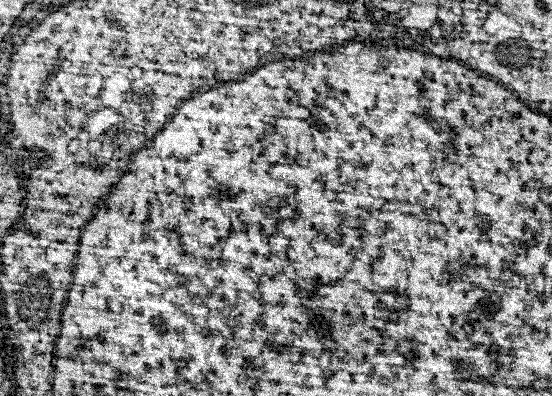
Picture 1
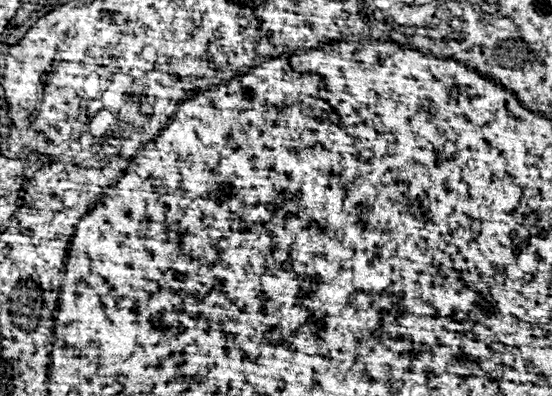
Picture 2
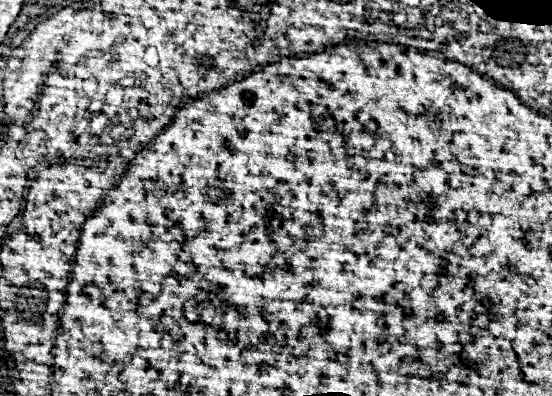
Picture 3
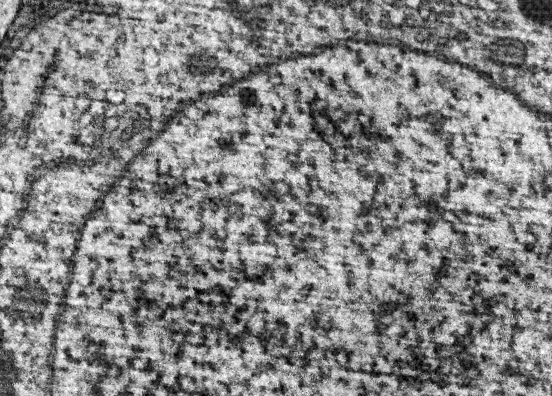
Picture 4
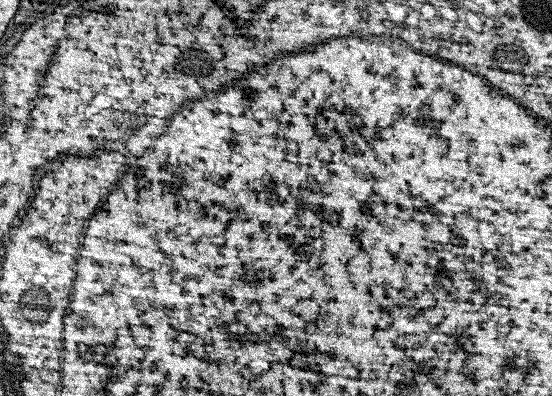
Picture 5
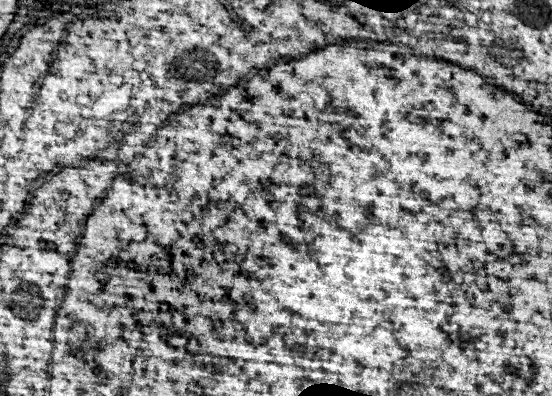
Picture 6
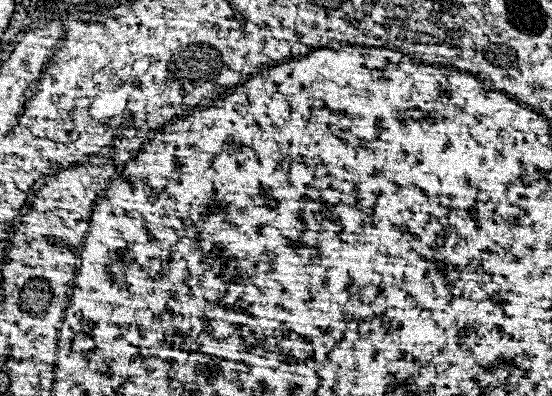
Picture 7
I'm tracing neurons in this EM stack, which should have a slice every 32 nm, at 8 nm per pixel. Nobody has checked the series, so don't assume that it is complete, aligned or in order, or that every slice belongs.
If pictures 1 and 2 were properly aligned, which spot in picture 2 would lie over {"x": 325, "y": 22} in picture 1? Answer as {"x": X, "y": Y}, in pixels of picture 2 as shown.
{"x": 319, "y": 20}

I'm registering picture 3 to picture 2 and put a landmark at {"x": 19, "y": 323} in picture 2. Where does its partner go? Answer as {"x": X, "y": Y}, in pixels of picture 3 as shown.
{"x": 25, "y": 317}

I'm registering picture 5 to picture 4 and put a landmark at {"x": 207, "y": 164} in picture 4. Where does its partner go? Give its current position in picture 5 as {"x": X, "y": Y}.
{"x": 215, "y": 162}

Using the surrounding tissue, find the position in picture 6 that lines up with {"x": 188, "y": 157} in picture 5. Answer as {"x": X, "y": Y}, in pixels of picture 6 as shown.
{"x": 179, "y": 161}

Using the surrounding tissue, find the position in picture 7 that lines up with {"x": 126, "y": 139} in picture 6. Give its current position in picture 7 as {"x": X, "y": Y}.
{"x": 122, "y": 142}

